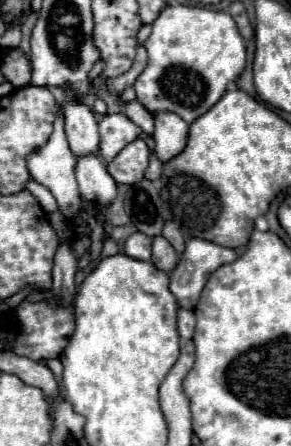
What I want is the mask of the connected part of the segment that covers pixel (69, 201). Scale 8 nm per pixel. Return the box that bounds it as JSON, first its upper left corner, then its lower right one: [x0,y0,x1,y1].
[27,108,81,218]

